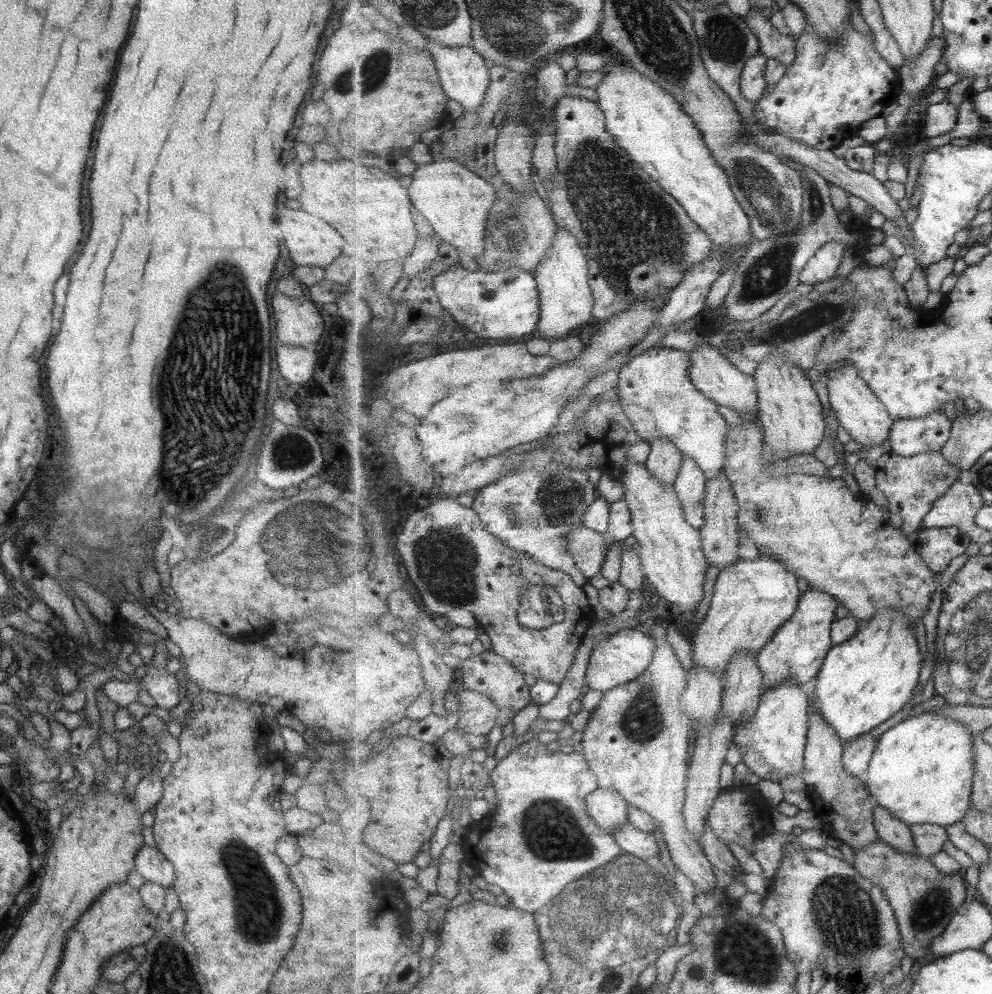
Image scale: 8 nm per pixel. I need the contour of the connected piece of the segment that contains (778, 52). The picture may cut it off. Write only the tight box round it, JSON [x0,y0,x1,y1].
[749,10,799,68]

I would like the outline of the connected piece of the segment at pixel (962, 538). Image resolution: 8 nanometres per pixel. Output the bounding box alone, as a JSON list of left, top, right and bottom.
[915,526,974,573]

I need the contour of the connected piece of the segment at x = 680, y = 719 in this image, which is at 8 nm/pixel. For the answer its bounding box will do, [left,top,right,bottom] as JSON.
[583,619,718,894]

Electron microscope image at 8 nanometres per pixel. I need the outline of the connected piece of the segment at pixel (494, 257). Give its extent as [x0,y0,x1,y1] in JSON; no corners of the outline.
[478,175,560,273]

